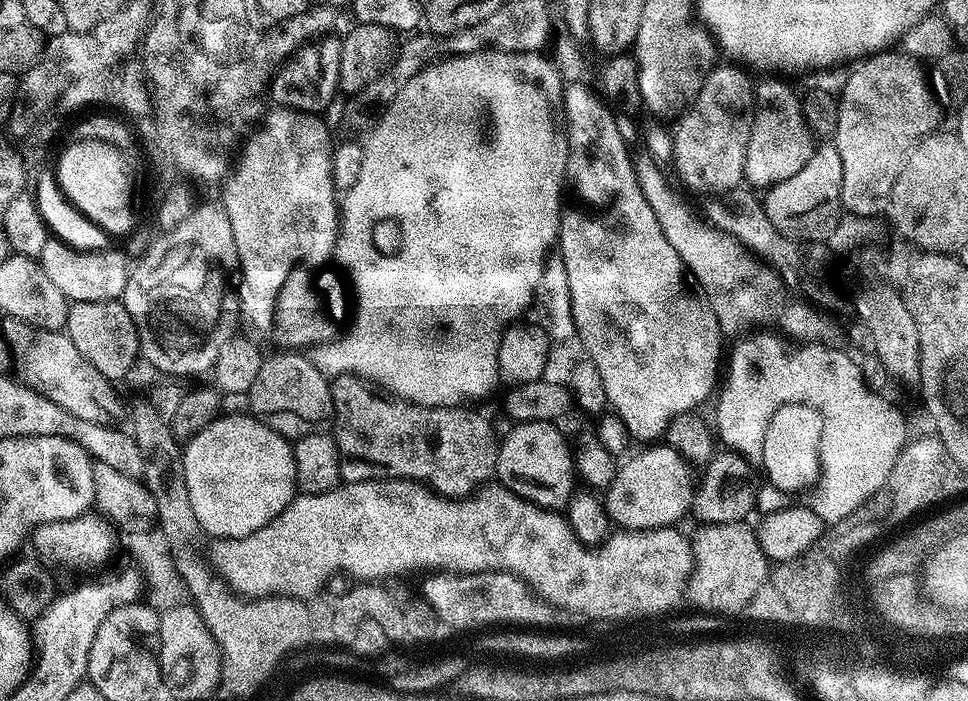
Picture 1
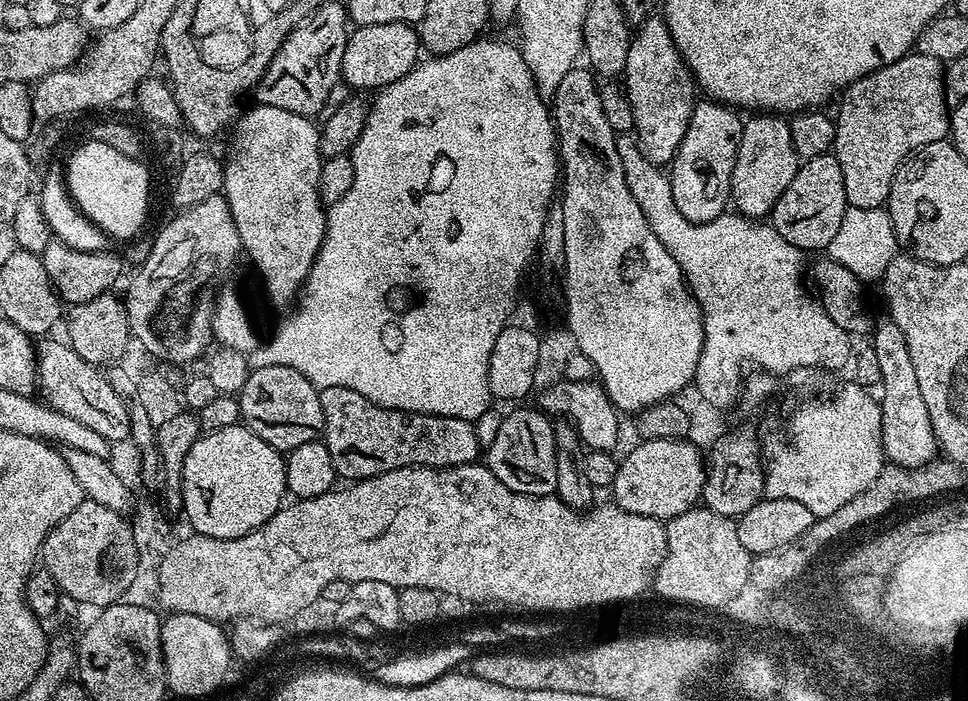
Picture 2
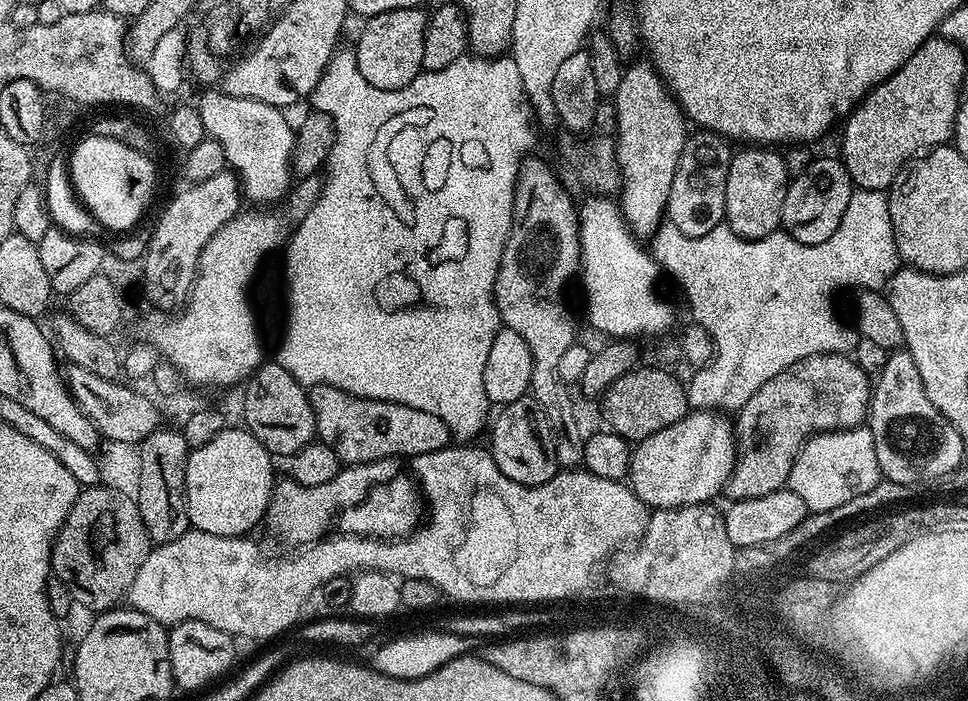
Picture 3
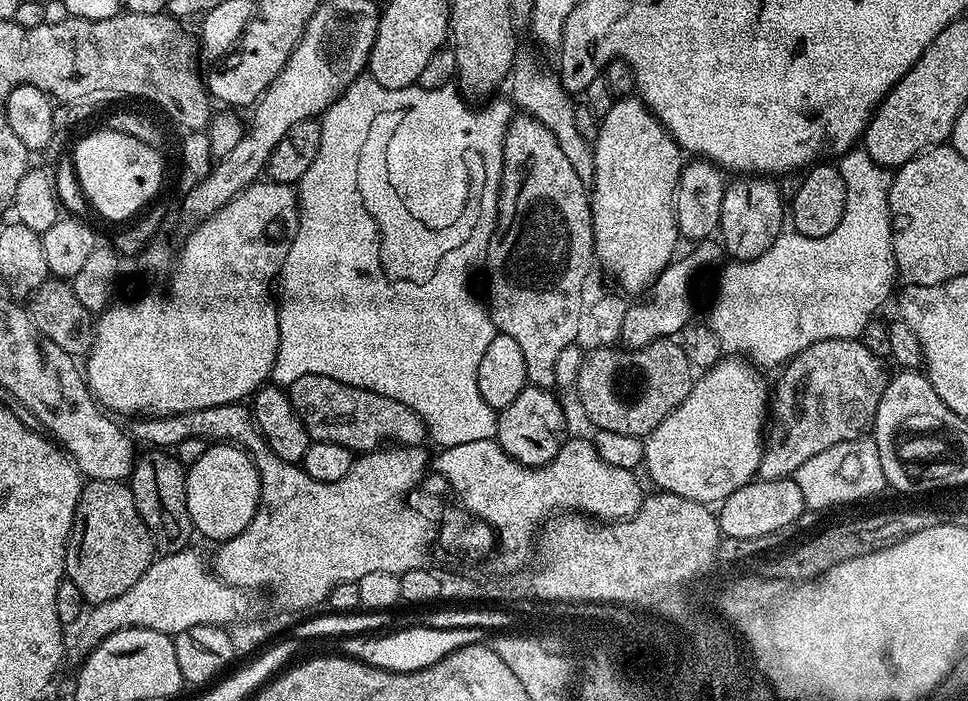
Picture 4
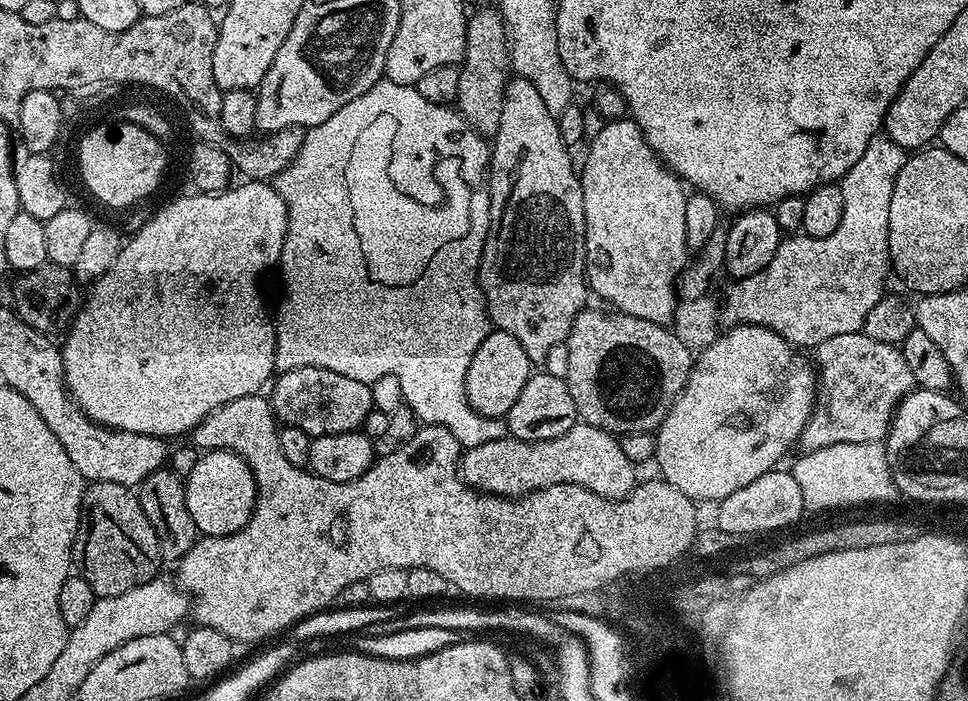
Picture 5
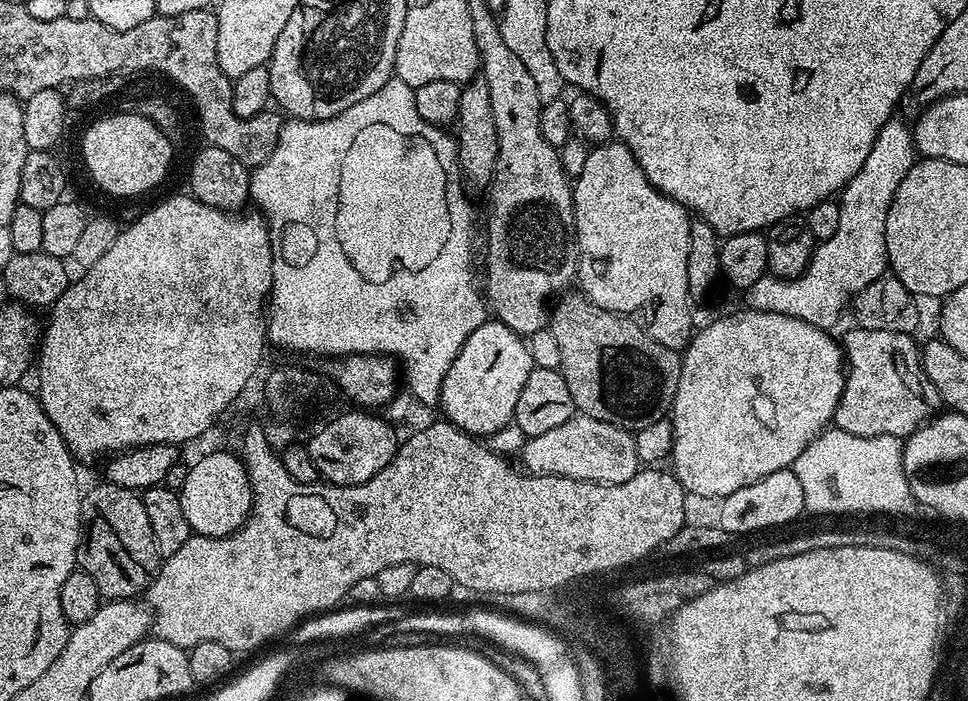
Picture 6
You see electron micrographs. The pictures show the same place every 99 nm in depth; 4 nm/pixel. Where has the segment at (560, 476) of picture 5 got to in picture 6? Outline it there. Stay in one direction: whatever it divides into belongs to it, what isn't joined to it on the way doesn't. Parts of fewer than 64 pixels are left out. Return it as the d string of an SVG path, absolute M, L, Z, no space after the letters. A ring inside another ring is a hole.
M571 416L558 430L546 430L546 434L538 434L525 439L523 467L533 474L541 476L565 476L575 480L589 480L595 484L621 484L639 472L642 465L636 449L636 438L627 428L619 428L610 422L598 422L598 418Z

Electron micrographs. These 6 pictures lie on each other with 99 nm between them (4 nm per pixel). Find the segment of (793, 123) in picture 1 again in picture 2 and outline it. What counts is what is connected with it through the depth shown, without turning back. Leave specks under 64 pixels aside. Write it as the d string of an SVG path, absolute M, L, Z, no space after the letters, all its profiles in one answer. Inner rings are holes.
M752 114L743 121L744 129L738 142L738 154L732 171L731 203L735 211L745 218L764 218L782 198L786 186L794 182L801 159L791 141L789 121L780 114Z

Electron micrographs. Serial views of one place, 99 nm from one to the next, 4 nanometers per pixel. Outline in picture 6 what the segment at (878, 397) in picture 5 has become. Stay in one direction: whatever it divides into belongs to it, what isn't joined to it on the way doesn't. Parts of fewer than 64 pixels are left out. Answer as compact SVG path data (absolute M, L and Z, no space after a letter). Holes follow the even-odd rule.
M859 326L842 339L846 375L842 398L836 407L835 427L859 436L899 436L907 438L921 424L941 411L942 401L934 382L926 378L920 365L921 349L907 332L866 330Z

